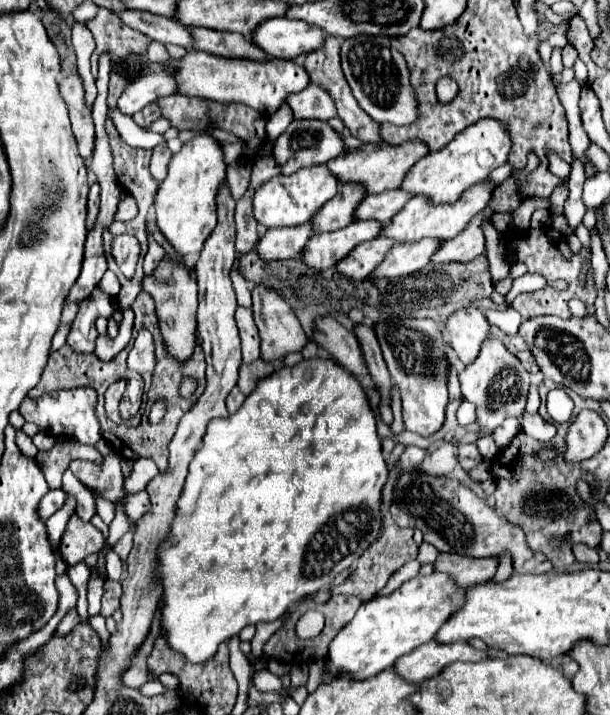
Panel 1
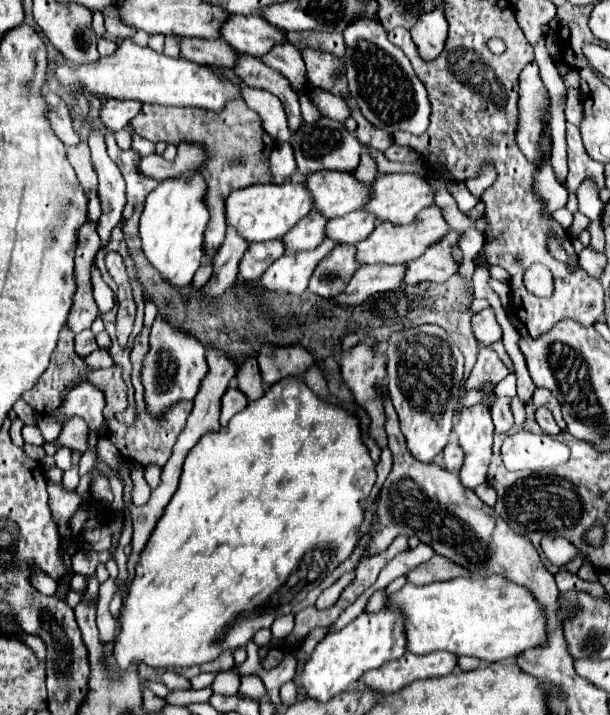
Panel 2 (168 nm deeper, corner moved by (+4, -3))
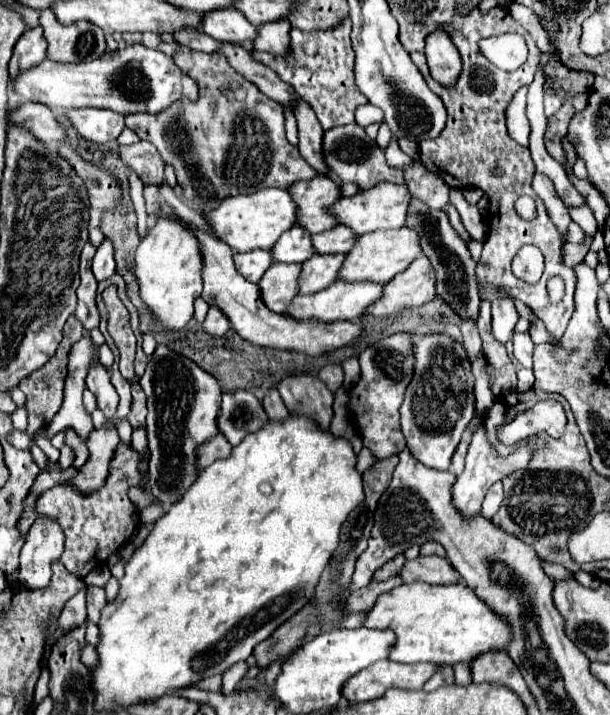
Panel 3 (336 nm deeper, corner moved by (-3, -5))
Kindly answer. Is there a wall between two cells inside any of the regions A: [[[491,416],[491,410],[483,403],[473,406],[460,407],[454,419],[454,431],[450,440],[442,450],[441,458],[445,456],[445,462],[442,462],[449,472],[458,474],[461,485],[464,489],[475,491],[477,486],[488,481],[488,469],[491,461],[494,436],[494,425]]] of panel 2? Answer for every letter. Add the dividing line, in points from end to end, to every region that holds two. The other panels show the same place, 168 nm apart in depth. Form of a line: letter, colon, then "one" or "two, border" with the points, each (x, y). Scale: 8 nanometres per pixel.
A: two, border (453, 433), (463, 452), (463, 461), (458, 473)

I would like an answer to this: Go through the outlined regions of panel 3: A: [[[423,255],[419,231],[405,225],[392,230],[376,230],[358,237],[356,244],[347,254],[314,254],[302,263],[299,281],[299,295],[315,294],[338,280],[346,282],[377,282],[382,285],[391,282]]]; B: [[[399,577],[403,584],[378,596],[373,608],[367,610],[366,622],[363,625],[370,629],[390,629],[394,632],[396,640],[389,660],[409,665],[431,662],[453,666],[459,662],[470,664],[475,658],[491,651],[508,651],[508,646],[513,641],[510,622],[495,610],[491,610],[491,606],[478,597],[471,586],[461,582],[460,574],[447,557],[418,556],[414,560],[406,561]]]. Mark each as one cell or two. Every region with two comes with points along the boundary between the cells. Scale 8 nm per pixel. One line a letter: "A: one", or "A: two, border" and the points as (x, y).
A: two, border (346, 254), (339, 269), (339, 279)
B: two, border (460, 582), (432, 584), (418, 580), (411, 583), (403, 583)

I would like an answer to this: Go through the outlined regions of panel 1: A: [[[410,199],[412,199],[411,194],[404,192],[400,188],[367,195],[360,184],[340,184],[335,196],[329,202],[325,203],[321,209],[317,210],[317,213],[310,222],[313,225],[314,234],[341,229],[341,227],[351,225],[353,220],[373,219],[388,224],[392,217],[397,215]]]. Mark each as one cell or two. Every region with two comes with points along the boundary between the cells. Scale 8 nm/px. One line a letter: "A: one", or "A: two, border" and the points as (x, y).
A: two, border (367, 195), (353, 210), (354, 219)

